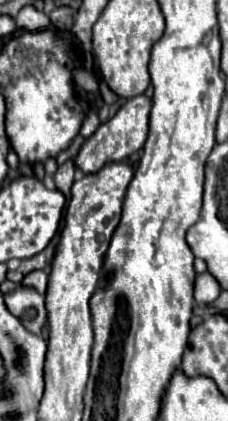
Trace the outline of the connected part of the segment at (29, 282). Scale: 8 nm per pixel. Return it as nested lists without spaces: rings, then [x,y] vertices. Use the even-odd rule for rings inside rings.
[[[35,270],[35,272],[31,272],[31,274],[25,276],[25,286],[31,286],[35,290],[41,288],[41,292],[43,292],[43,284],[47,284],[47,274],[43,270]]]

